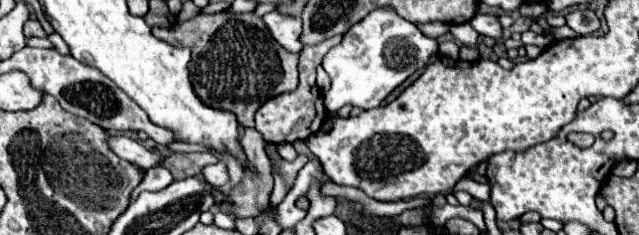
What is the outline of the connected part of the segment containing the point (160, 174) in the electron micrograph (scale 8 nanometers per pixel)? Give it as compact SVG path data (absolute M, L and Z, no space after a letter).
M157 166L157 168L151 168L147 174L145 174L145 180L141 182L143 184L143 190L163 190L167 188L169 184L173 182L173 176L167 168L163 166Z

